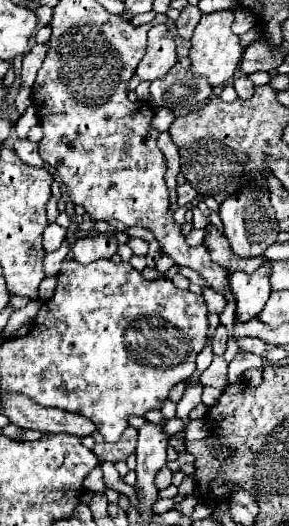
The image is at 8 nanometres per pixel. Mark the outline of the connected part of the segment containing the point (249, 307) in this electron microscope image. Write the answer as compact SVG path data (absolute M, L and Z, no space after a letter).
M261 257L263 265L253 271L251 275L247 273L233 273L231 275L231 291L237 299L237 317L239 321L247 321L251 317L257 317L257 313L263 311L265 301L269 299L271 293L271 285L269 285L269 277L271 277L271 261Z

